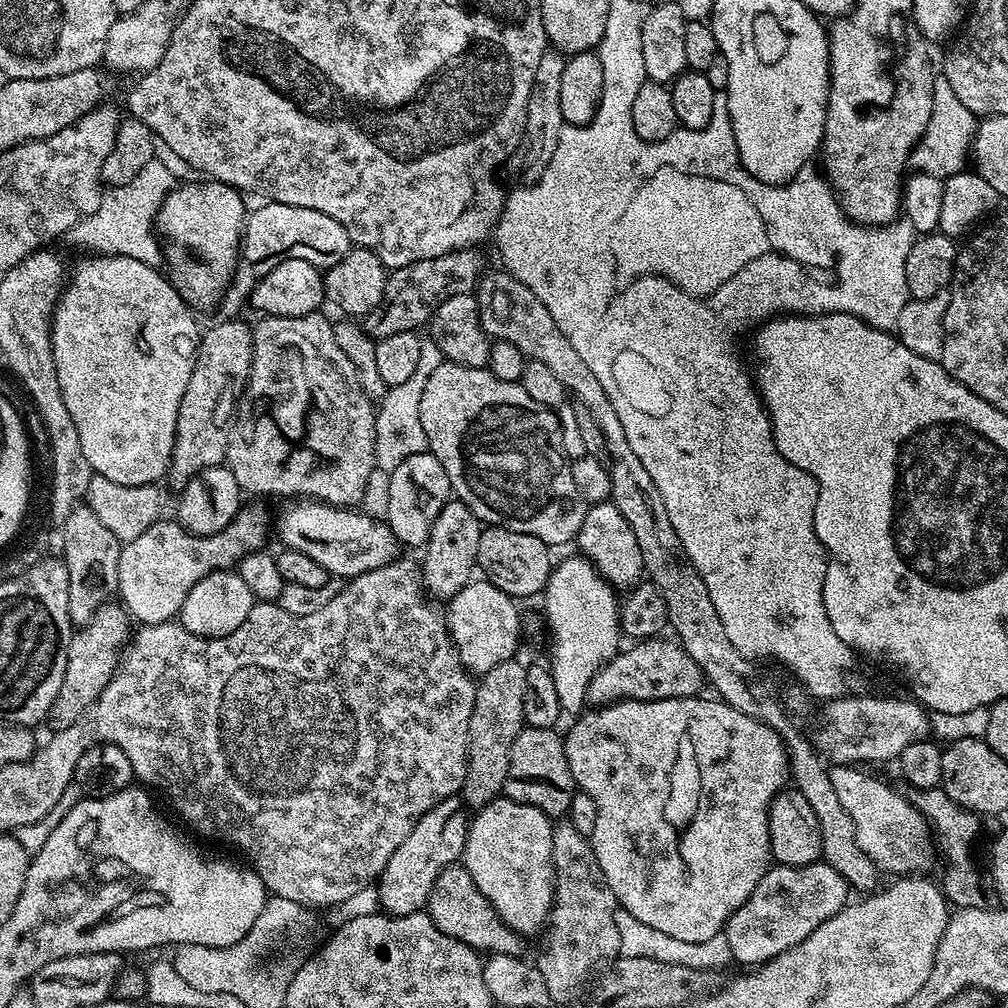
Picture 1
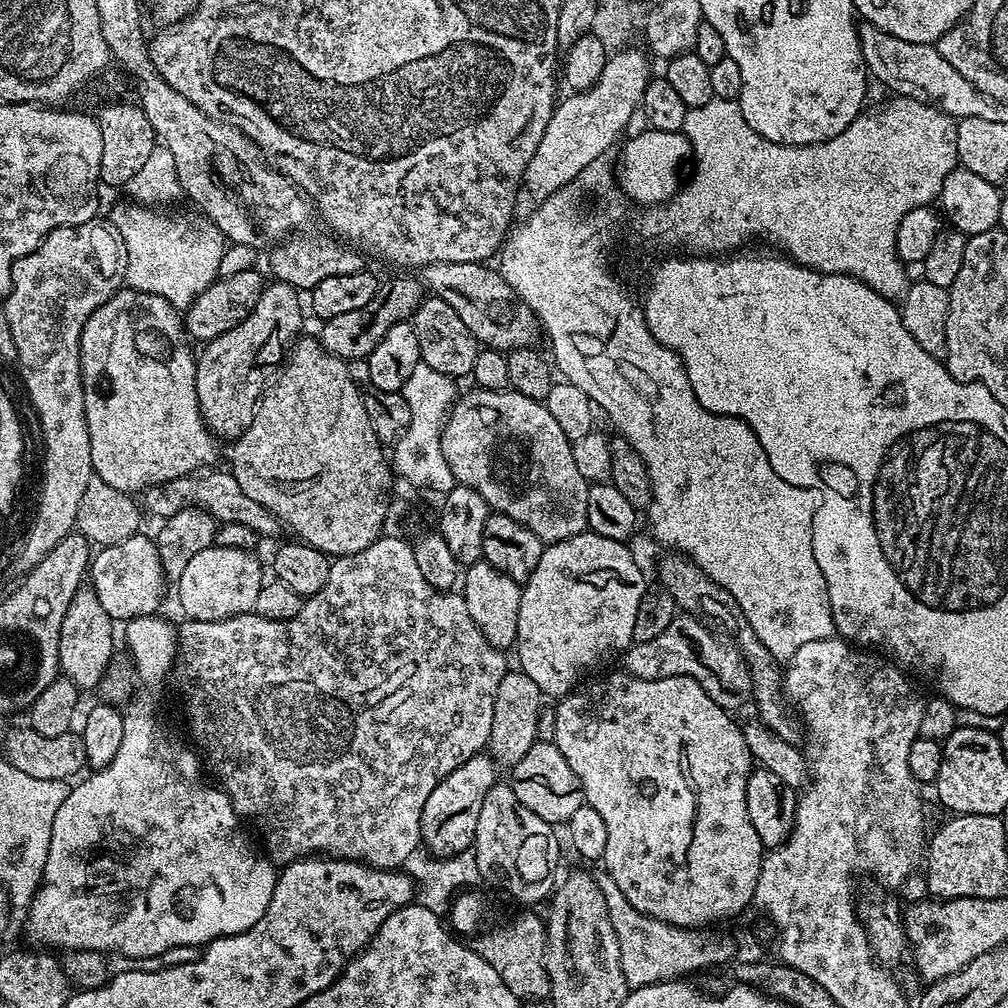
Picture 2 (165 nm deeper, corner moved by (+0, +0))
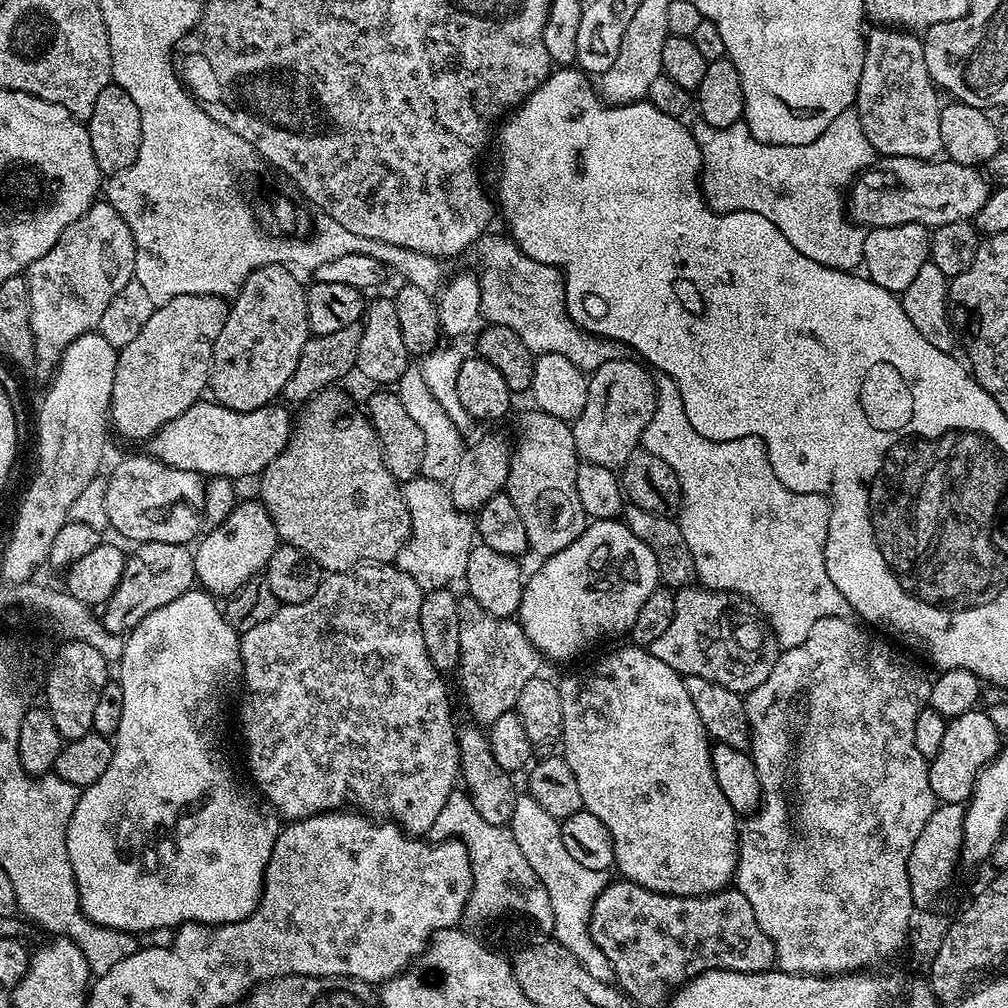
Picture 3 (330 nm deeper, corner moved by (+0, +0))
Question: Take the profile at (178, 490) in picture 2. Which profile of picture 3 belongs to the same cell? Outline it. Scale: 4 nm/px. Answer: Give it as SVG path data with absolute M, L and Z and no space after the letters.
M151 454L144 456L132 456L124 460L112 476L107 477L106 486L106 514L111 531L125 536L128 540L136 540L137 545L149 544L150 542L170 542L171 544L188 544L191 536L195 534L195 524L199 525L202 520L201 509L204 507L205 477L198 472L178 470L169 464L163 464Z

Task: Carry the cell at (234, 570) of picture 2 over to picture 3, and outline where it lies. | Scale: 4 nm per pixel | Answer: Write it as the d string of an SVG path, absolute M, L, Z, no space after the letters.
M241 499L236 508L228 513L228 516L221 522L217 528L205 531L203 533L204 541L200 545L195 545L194 555L196 557L196 578L199 587L203 591L211 594L213 597L223 598L231 597L248 580L255 580L263 573L264 568L270 562L270 554L278 546L278 537L276 527L259 499L252 500Z

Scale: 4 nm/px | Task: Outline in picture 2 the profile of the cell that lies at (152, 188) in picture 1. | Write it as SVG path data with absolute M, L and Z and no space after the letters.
M127 203L116 205L108 213L126 243L125 285L138 292L158 294L178 310L186 310L219 277L226 247L224 236L207 218L164 215L147 205Z

